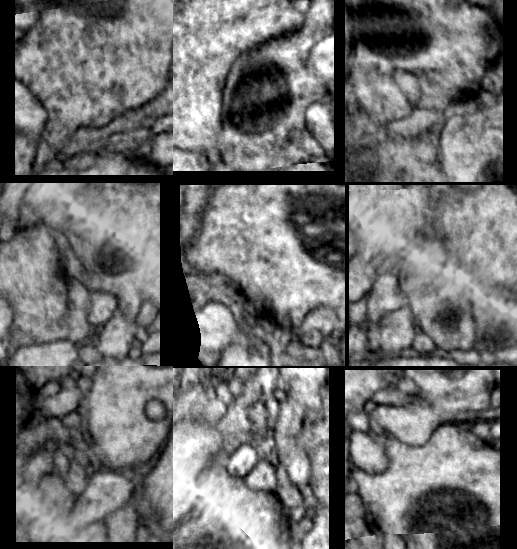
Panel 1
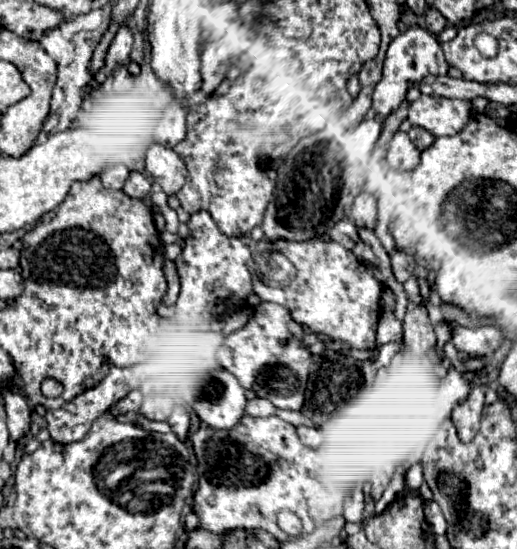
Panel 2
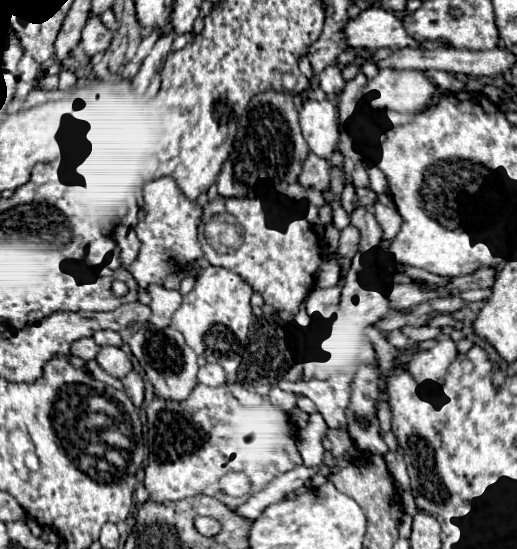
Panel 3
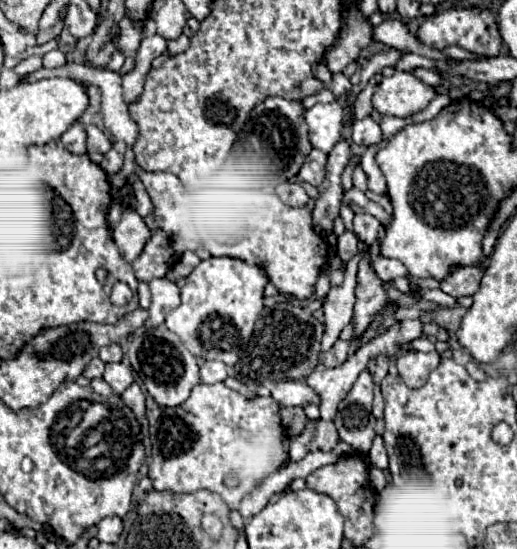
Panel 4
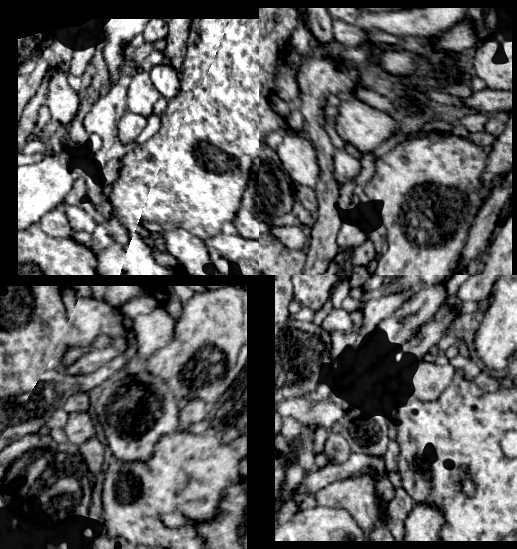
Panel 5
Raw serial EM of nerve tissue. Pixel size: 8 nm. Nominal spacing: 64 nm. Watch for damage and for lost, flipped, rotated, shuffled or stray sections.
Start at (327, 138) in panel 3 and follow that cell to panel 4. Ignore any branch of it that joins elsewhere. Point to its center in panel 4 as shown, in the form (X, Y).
(324, 121)

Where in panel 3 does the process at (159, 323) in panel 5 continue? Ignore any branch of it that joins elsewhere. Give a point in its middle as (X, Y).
(166, 301)

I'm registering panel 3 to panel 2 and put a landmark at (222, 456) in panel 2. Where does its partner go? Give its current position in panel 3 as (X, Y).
(172, 427)

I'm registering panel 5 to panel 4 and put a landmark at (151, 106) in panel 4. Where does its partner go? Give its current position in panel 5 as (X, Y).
(134, 185)

